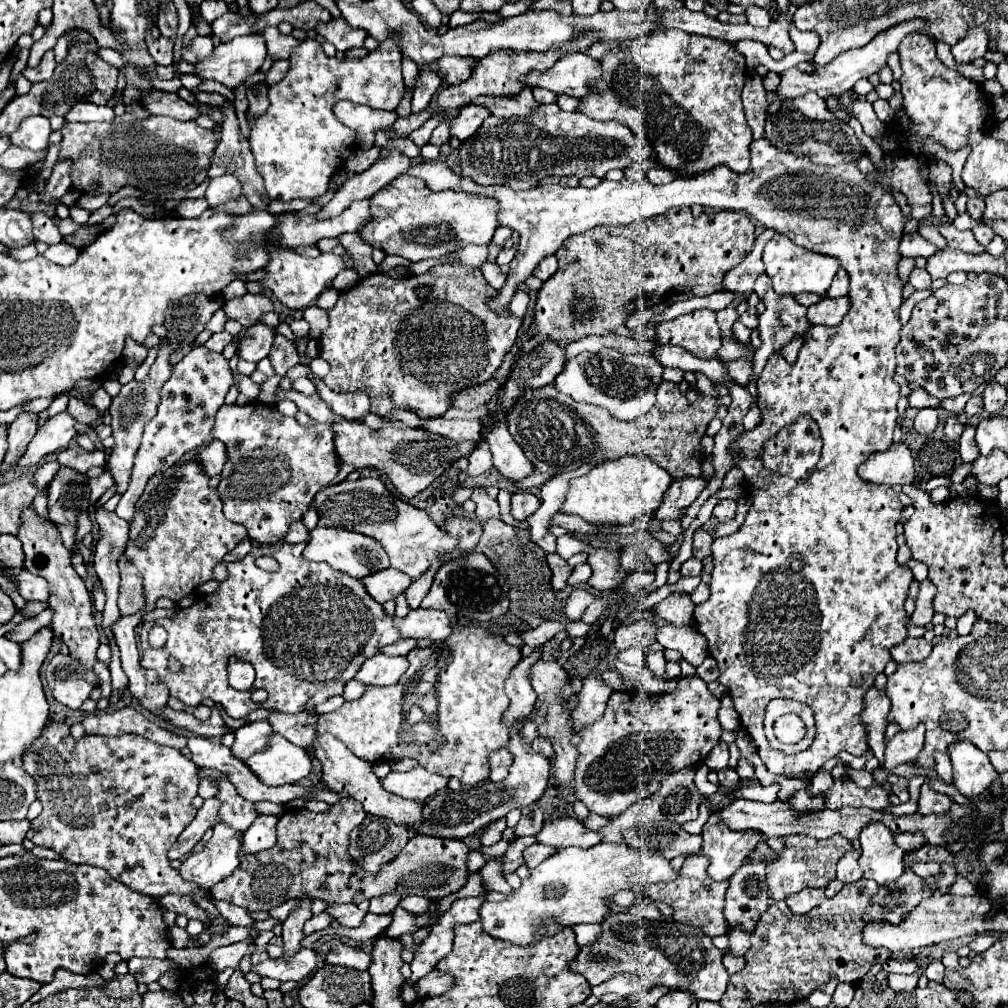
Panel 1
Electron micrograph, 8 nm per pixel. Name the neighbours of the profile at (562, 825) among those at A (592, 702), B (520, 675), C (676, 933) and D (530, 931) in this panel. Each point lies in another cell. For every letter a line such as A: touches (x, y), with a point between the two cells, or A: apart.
A: apart
B: apart
C: apart
D: touches (580, 847)

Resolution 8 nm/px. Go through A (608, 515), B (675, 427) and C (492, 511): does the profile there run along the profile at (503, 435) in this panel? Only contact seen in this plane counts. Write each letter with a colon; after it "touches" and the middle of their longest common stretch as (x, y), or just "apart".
A: apart
B: touches (520, 446)
C: apart

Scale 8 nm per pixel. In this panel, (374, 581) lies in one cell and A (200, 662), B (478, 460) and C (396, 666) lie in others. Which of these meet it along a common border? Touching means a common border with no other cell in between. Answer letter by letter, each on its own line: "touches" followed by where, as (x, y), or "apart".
A: touches (369, 593)
B: apart
C: apart

